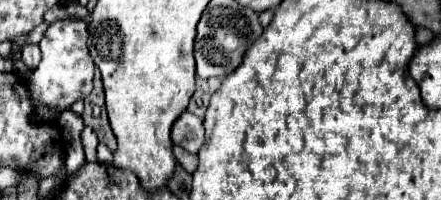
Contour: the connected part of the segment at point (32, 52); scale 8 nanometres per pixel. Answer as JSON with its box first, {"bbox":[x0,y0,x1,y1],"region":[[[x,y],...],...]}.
{"bbox":[21,45,41,69],"region":[[[25,45],[21,51],[21,59],[29,69],[35,69],[35,65],[39,65],[41,61],[41,49],[39,45]]]}

